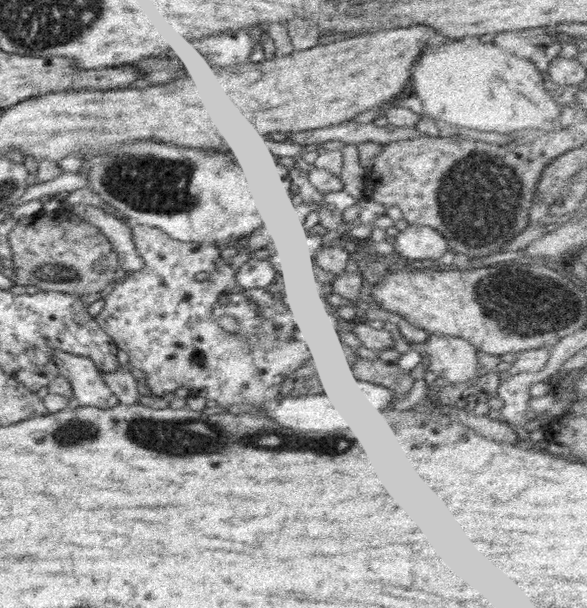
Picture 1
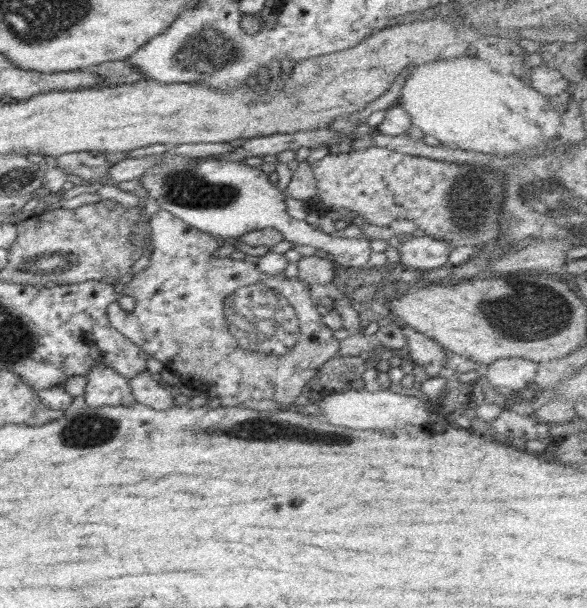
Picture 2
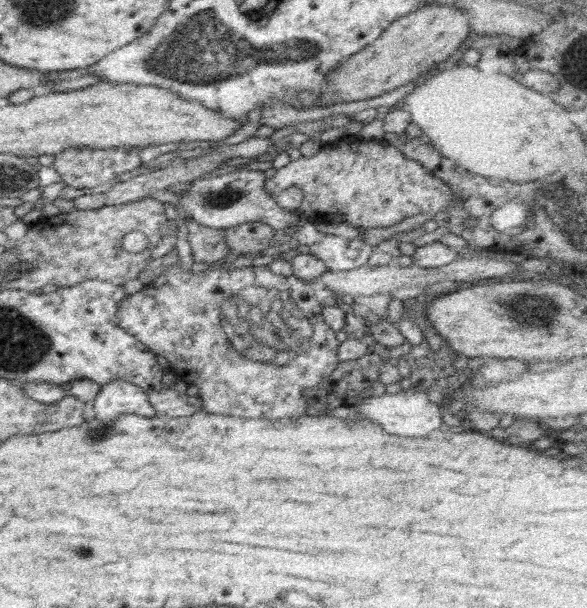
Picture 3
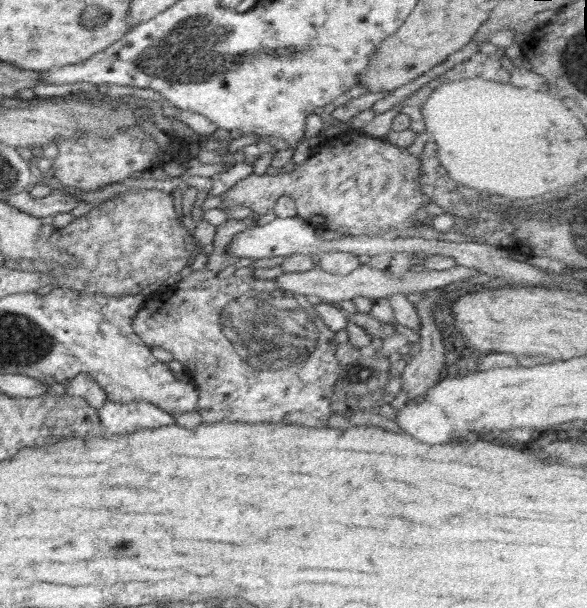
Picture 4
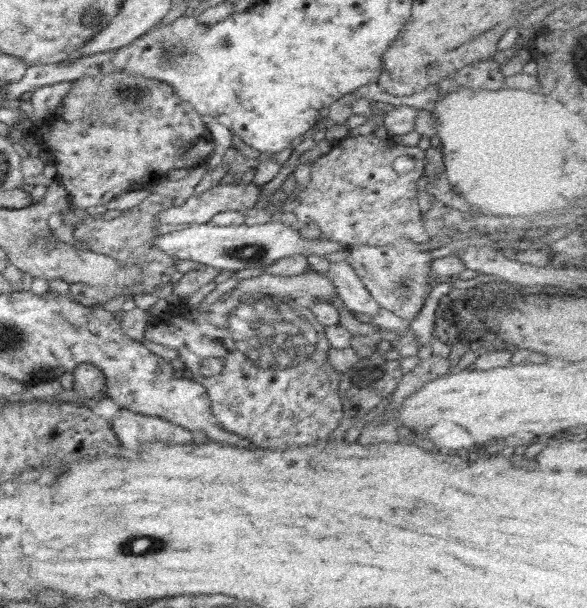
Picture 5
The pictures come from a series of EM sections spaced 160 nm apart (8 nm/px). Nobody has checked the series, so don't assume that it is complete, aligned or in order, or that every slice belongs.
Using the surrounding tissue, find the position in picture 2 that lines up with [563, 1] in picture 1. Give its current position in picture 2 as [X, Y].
[547, 11]

